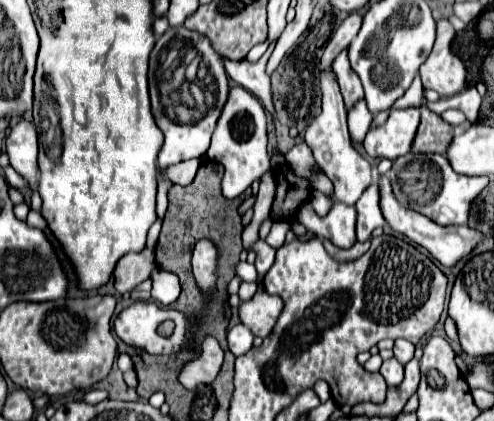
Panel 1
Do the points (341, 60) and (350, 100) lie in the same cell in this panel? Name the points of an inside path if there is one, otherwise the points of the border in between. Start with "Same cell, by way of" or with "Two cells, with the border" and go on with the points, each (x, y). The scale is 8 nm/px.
Same cell, by way of (344, 80)

